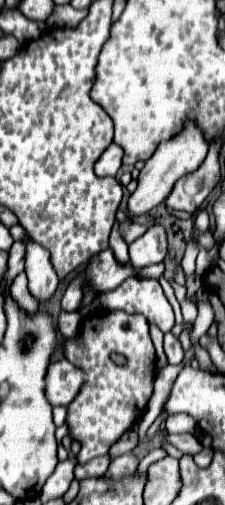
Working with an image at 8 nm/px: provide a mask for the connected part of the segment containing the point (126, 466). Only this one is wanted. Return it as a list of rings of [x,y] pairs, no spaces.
[[[131,452],[129,454],[123,454],[123,456],[119,456],[119,458],[115,458],[111,462],[105,478],[121,478],[121,474],[131,476],[131,472],[135,472],[137,464],[139,464],[139,460]]]

